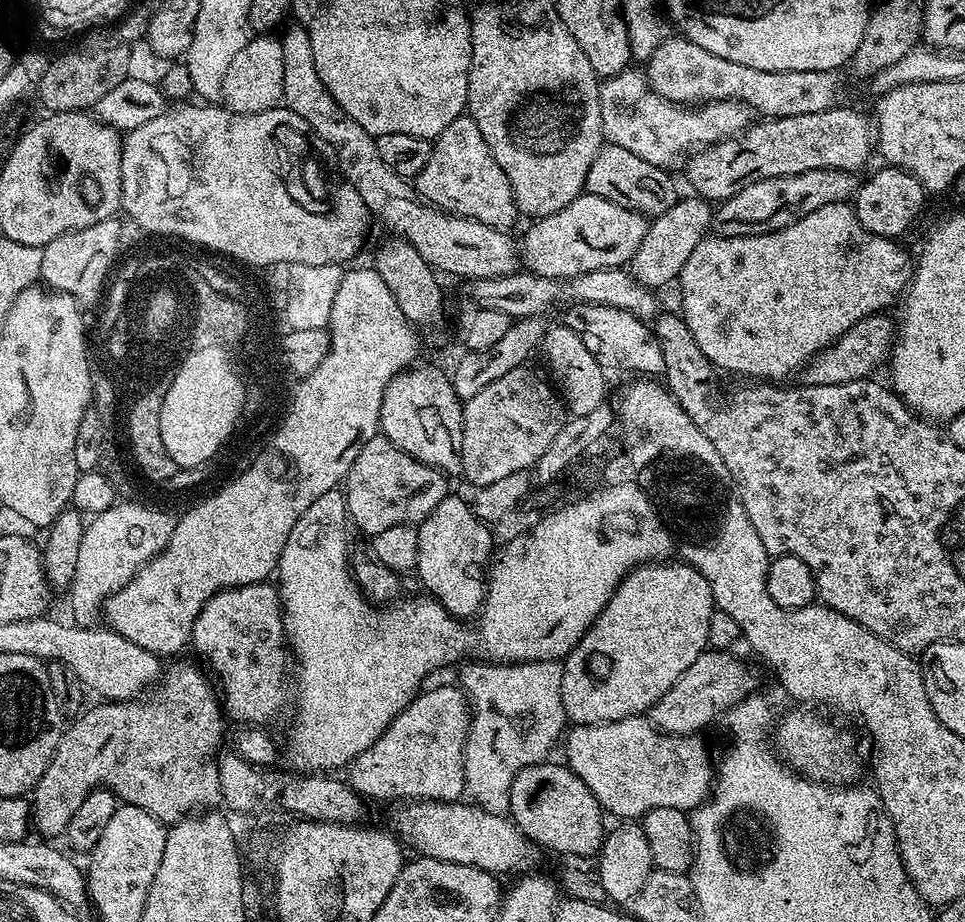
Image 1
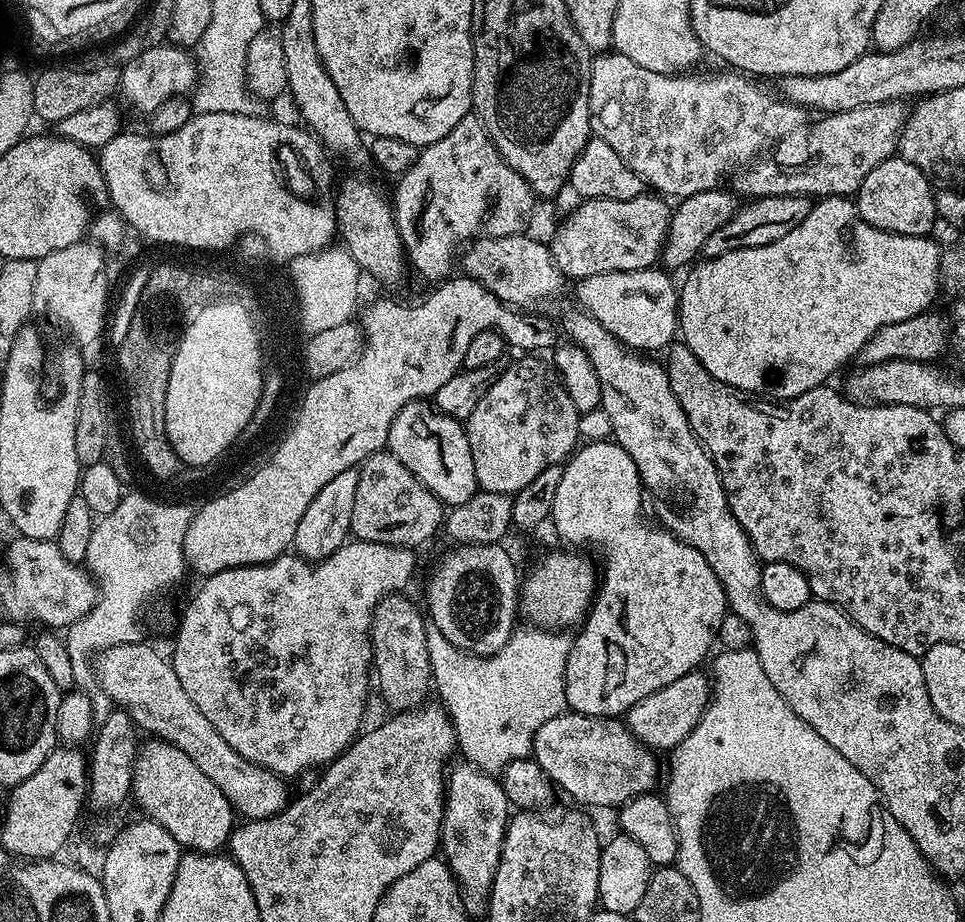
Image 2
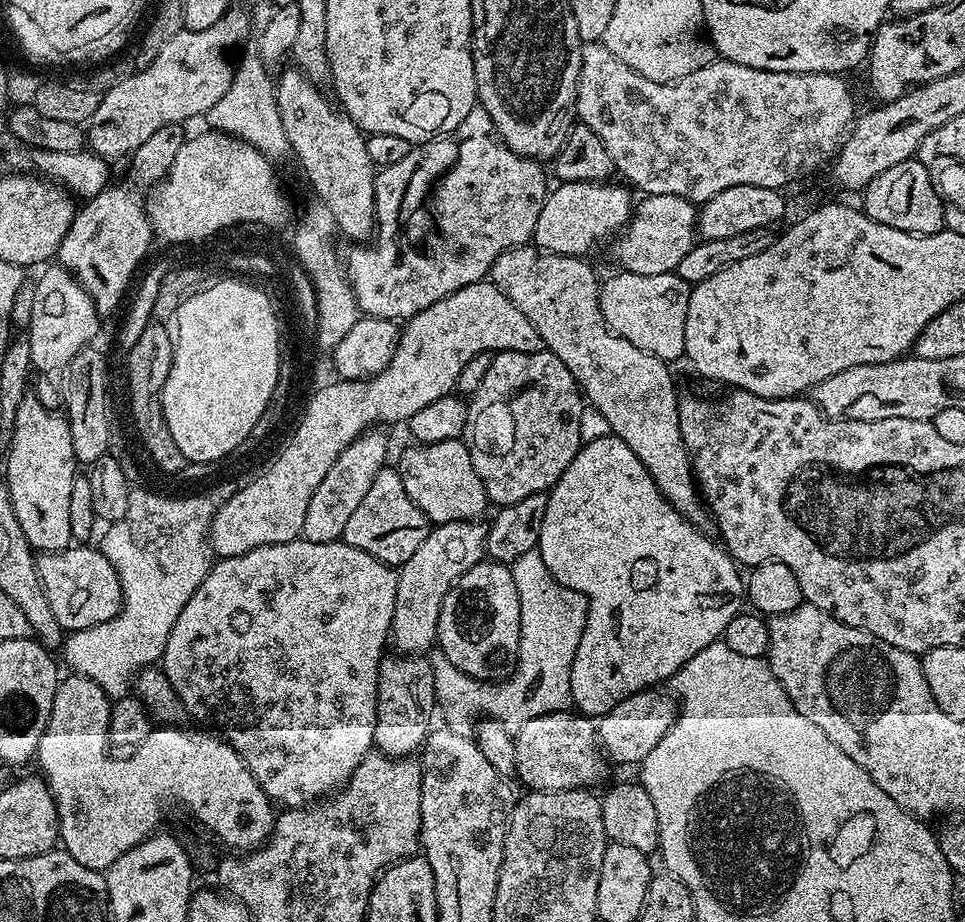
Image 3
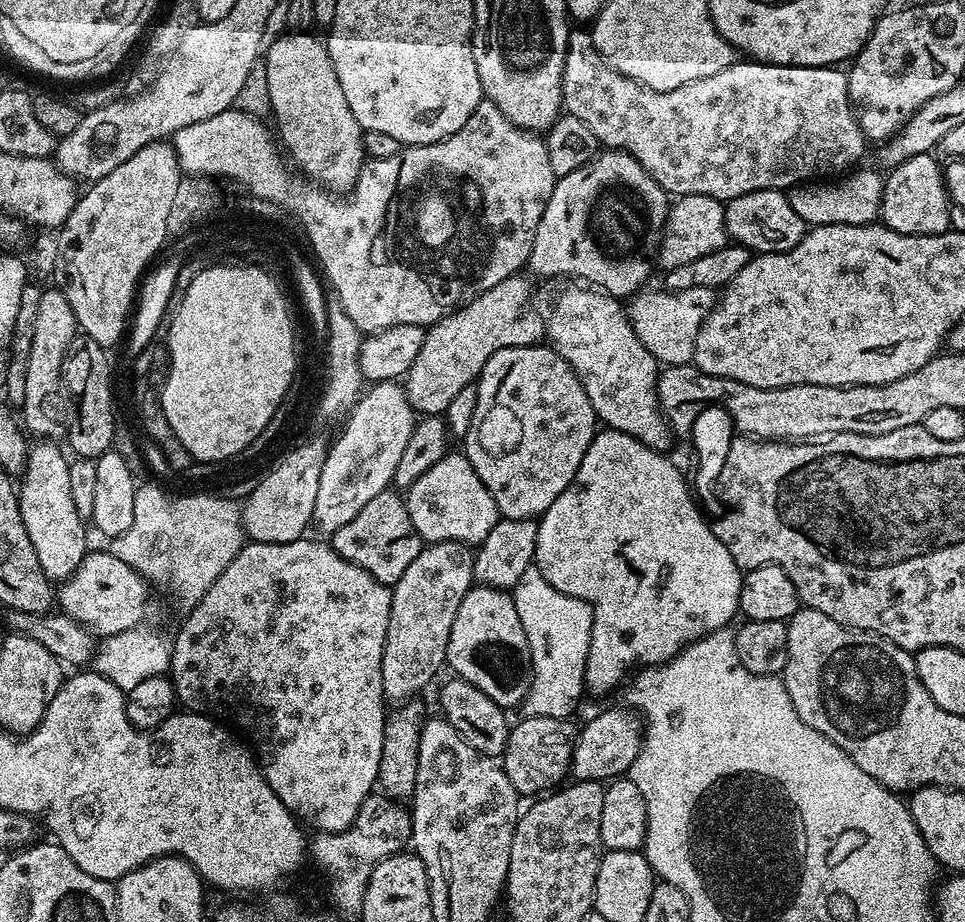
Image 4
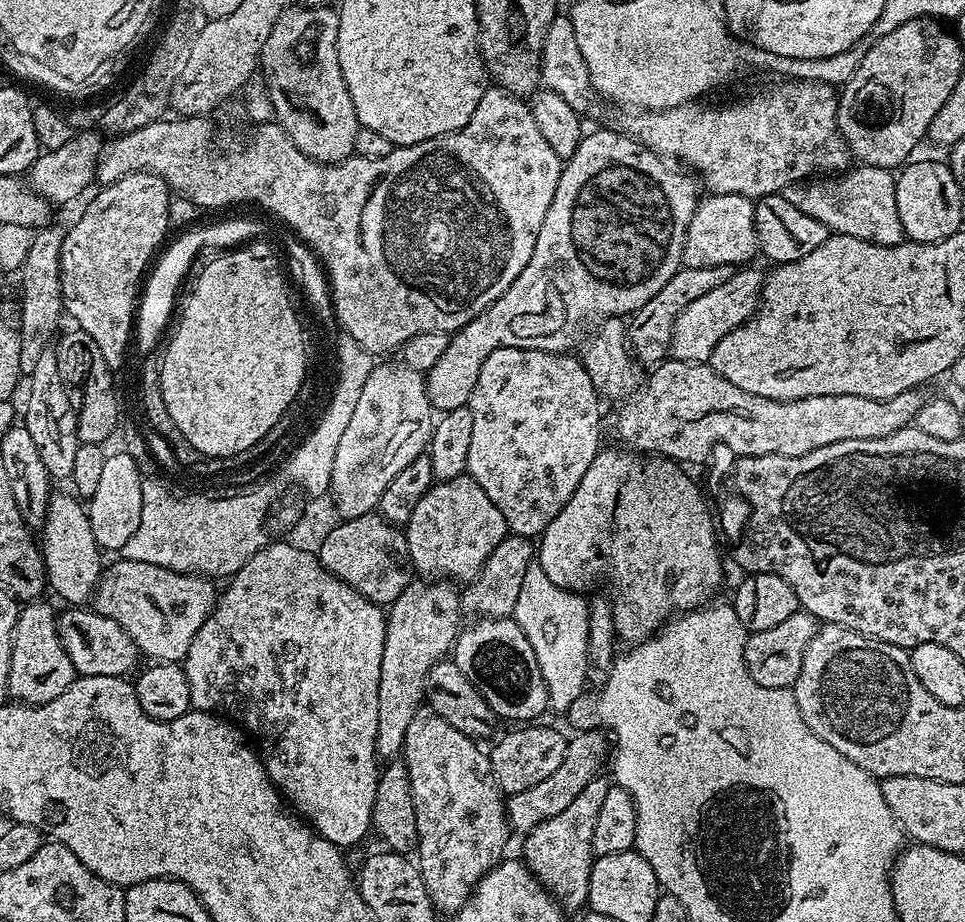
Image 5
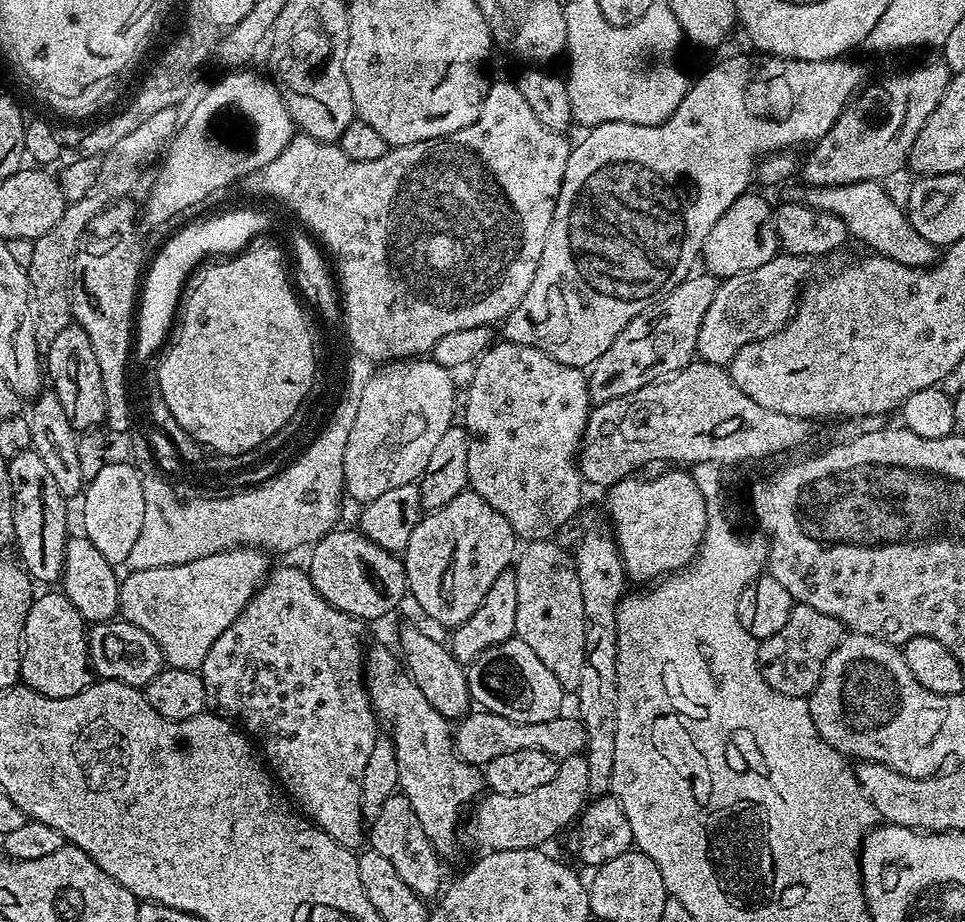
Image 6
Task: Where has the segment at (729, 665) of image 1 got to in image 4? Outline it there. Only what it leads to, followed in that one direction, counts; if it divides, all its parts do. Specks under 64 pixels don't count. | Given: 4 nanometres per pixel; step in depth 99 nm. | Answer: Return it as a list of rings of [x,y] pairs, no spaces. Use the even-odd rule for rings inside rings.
[[[627,707],[624,708],[608,708],[605,712],[598,713],[585,728],[579,729],[572,751],[570,776],[573,781],[604,782],[609,778],[623,777],[631,769],[634,758],[638,758],[640,753],[642,724]]]

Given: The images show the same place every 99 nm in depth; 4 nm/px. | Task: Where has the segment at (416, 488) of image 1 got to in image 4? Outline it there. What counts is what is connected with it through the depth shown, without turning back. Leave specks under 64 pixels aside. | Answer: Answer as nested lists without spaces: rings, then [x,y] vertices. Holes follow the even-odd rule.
[[[385,490],[370,498],[370,502],[366,502],[366,506],[362,506],[358,515],[350,518],[350,522],[346,522],[342,530],[331,533],[330,543],[339,556],[354,562],[375,580],[389,586],[402,578],[406,566],[410,566],[410,562],[418,558],[422,547],[420,536],[414,530],[414,522],[410,522],[405,497],[396,490]]]

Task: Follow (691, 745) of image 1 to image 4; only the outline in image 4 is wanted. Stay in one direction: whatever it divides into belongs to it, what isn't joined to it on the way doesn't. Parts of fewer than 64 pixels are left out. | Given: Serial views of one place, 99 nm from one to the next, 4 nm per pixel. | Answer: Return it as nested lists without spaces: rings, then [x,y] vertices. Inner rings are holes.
[[[524,716],[521,721],[521,724],[511,725],[502,767],[517,794],[532,798],[555,789],[569,775],[578,728],[571,724],[571,719],[563,716]]]

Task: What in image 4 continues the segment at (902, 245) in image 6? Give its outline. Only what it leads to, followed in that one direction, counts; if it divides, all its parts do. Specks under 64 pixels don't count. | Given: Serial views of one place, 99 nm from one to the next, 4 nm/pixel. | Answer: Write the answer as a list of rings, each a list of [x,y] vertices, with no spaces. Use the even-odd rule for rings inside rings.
[[[868,168],[862,169],[861,172],[856,171],[858,170],[849,171],[827,182],[803,182],[792,185],[786,192],[790,206],[794,206],[798,218],[802,218],[808,226],[817,224],[858,226],[873,223],[874,218],[880,215],[885,177],[871,172]],[[828,182],[829,184],[824,184]]]

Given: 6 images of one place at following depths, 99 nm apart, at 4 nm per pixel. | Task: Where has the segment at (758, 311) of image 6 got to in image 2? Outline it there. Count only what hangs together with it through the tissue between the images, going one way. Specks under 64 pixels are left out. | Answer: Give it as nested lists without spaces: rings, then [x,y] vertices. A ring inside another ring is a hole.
[[[653,266],[650,268],[643,268],[642,270],[630,270],[629,272],[611,272],[610,274],[590,274],[586,278],[575,281],[574,287],[576,287],[576,300],[581,309],[587,312],[588,315],[593,316],[594,319],[598,321],[602,326],[606,326],[606,330],[610,334],[614,334],[614,338],[620,341],[621,344],[627,346],[632,350],[639,350],[644,354],[656,354],[656,352],[661,348],[661,350],[667,349],[669,345],[677,339],[678,336],[678,325],[680,322],[680,297],[678,295],[678,284],[677,281],[672,281],[668,276],[667,271],[661,270],[659,267]]]

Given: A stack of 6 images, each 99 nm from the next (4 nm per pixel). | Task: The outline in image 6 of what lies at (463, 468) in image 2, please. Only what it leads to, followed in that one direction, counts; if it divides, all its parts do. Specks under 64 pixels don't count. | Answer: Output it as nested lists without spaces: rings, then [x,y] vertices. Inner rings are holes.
[[[471,490],[458,494],[458,498],[450,498],[446,506],[425,511],[402,553],[411,599],[416,599],[417,606],[445,630],[458,627],[470,618],[470,614],[474,614],[482,598],[486,598],[486,590],[490,590],[494,578],[509,571],[517,556],[518,537],[510,522],[506,522],[506,518],[502,518],[502,514],[498,514],[486,498]]]

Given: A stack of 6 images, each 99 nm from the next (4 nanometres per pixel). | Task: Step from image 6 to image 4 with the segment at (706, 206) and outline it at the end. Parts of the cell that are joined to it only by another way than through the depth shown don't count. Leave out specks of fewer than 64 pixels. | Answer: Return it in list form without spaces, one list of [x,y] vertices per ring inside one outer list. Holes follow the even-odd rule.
[[[615,150],[597,151],[593,160],[586,162],[578,170],[557,179],[554,190],[550,194],[550,202],[546,202],[546,210],[542,210],[542,218],[538,222],[538,230],[534,234],[532,256],[528,259],[527,267],[532,268],[532,272],[536,276],[577,276],[580,279],[577,281],[587,282],[589,285],[603,290],[609,296],[617,298],[631,297],[647,285],[644,283],[647,282],[648,275],[652,272],[652,264],[654,268],[654,261],[657,259],[660,250],[660,238],[665,226],[668,225],[669,207],[669,193],[665,192],[662,186],[658,186],[658,182],[654,182],[654,178],[650,178],[647,170],[630,154]],[[517,274],[498,282],[498,286],[486,290],[481,296],[462,305],[425,331],[422,350],[418,350],[418,358],[410,366],[408,375],[402,380],[408,401],[417,413],[424,416],[443,414],[450,406],[450,401],[462,391],[463,387],[467,384],[475,384],[479,380],[482,366],[486,366],[490,354],[503,348],[530,348],[539,345],[545,339],[545,317],[541,313],[539,316],[532,309],[532,292],[522,277],[523,275]]]

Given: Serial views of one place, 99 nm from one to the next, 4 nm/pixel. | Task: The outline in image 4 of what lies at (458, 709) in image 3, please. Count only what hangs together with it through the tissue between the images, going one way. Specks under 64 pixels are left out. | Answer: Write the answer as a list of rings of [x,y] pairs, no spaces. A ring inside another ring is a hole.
[[[534,566],[518,578],[511,593],[518,618],[524,620],[532,655],[532,685],[522,705],[523,715],[571,717],[580,704],[580,695],[586,692],[584,675],[592,637],[592,607],[576,596],[554,590]]]

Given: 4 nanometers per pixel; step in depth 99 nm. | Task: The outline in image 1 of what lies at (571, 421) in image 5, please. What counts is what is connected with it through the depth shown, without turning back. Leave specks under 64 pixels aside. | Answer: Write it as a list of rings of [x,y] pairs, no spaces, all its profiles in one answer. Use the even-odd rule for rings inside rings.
[[[531,367],[510,370],[498,382],[490,382],[486,390],[463,401],[462,476],[481,488],[499,482],[518,470],[535,469],[538,458],[546,454],[550,442],[566,419],[566,408],[557,390],[547,379],[535,376]]]

